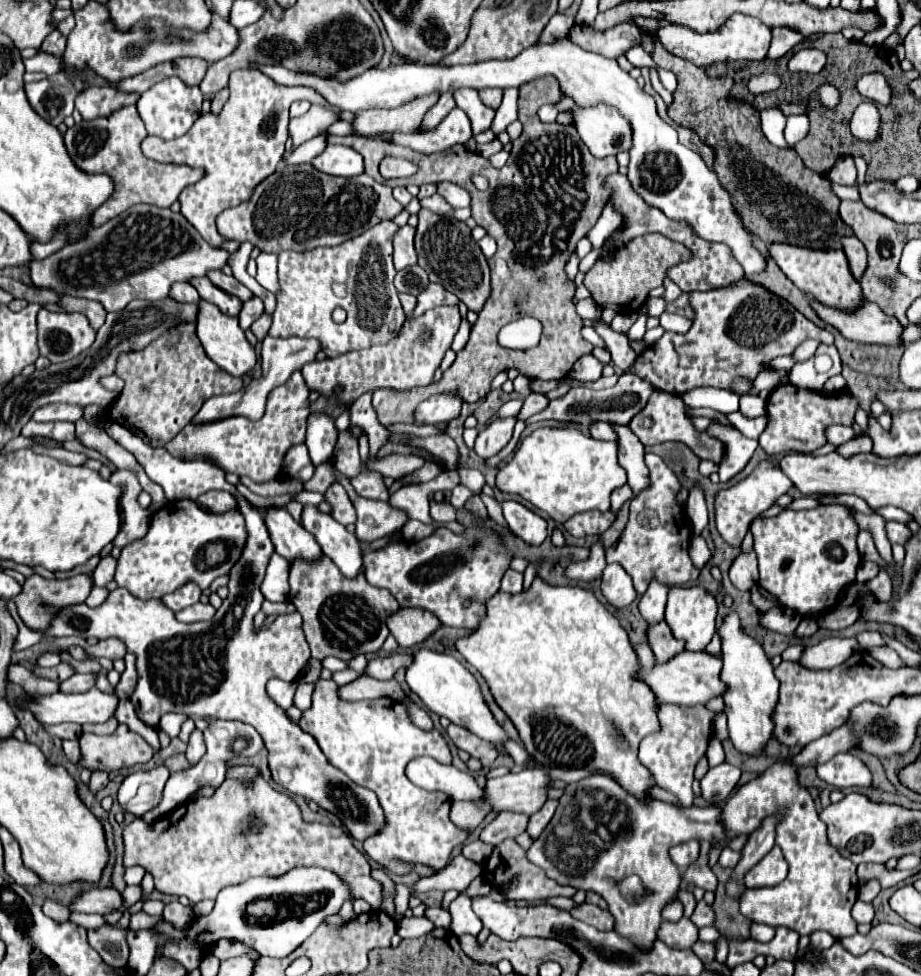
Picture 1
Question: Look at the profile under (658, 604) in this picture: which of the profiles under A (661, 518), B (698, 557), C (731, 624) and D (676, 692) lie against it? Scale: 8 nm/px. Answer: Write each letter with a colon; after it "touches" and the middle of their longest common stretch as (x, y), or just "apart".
A: touches (657, 581)
B: apart
C: apart
D: apart

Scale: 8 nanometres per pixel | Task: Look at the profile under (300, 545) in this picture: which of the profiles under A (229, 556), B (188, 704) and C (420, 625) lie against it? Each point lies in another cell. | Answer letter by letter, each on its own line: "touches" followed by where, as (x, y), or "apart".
A: apart
B: touches (268, 533)
C: apart

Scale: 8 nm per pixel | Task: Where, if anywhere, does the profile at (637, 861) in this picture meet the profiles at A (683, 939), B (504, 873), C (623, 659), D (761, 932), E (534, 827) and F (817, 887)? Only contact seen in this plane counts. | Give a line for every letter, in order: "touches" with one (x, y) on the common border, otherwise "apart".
A: touches (657, 930)
B: touches (546, 875)
C: touches (626, 789)
D: apart
E: touches (549, 822)
F: touches (720, 828)

